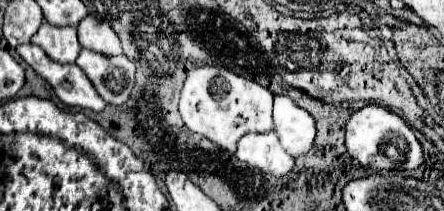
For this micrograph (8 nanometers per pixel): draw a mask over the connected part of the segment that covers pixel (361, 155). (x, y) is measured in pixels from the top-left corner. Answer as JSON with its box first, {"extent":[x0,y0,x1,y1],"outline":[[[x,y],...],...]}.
{"extent":[346,105,424,171],"outline":[[[364,105],[348,117],[346,149],[354,159],[358,159],[362,167],[374,171],[412,171],[424,163],[424,153],[414,131],[400,115],[380,105]]]}

